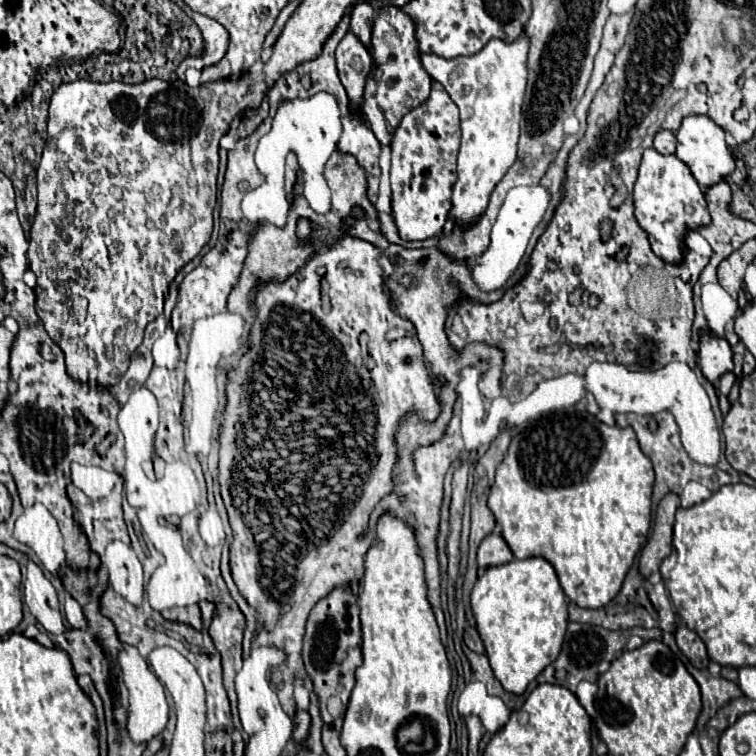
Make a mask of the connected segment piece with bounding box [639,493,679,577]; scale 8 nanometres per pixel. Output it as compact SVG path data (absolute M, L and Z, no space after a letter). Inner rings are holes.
M667 493L657 507L651 539L643 547L641 559L639 559L639 569L643 577L649 577L651 573L659 571L661 561L671 553L673 521L675 521L677 507L679 507L679 495L675 493Z

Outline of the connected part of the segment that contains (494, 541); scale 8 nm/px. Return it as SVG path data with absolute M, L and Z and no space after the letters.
M491 533L489 537L485 537L481 541L481 545L477 549L477 563L481 569L505 565L509 561L513 561L513 553L501 535Z

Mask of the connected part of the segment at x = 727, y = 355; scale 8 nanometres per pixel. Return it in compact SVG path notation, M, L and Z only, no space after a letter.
M701 331L701 345L699 345L699 367L703 375L711 381L717 383L721 375L733 371L733 359L731 359L731 345L725 339L719 339L711 333Z

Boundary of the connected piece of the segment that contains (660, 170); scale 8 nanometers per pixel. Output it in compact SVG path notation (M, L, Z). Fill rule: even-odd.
M653 147L643 153L639 167L639 177L633 189L635 217L639 225L649 233L653 251L667 263L677 263L683 259L683 235L689 229L697 229L709 223L709 211L705 195L695 181L687 163L677 155L661 155Z

